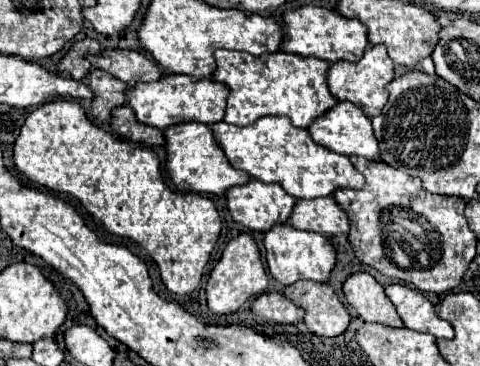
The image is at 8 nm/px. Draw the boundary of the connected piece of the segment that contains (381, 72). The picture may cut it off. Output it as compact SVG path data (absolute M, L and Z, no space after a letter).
M370 45L364 53L364 57L358 63L348 63L348 61L338 61L332 63L328 69L328 87L330 91L342 99L350 101L354 105L360 105L368 117L376 117L382 107L388 101L388 83L394 79L394 63L386 53L384 45Z

